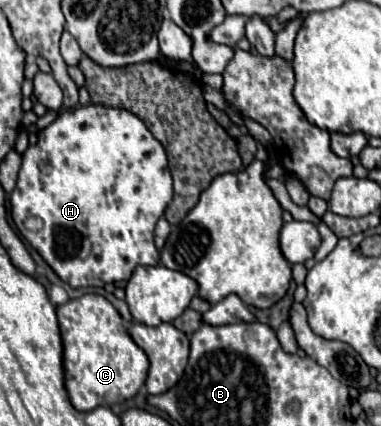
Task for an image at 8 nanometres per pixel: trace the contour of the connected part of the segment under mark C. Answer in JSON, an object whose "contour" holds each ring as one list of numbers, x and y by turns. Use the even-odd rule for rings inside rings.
{"contour":[[85,294,57,306,63,340,65,388,77,410,93,410,133,398,147,380,149,360,127,334,119,312,99,294]]}

